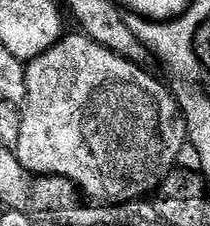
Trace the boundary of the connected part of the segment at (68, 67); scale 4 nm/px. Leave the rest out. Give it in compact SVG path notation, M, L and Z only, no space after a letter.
M81 31L73 32L67 32L59 37L58 42L52 47L48 47L48 51L44 51L39 57L34 57L26 65L28 95L26 96L25 106L21 110L22 122L20 123L20 135L16 146L18 162L32 175L67 177L72 184L78 186L79 190L91 202L103 205L137 202L142 199L145 193L150 195L157 190L162 178L175 168L174 160L181 155L182 148L184 150L187 148L186 121L182 118L182 106L179 98L177 96L174 98L152 74L145 73L141 64L130 61L126 57L121 57L119 53L113 53L111 49L105 49L104 46L96 43L91 37L87 37Z

